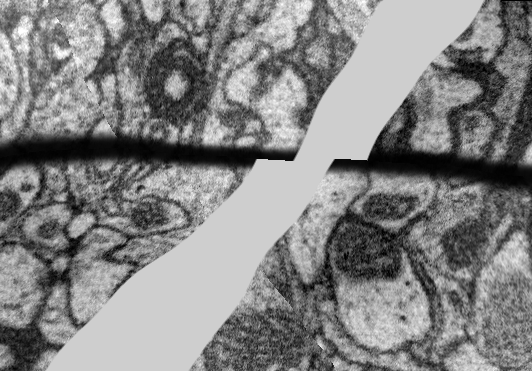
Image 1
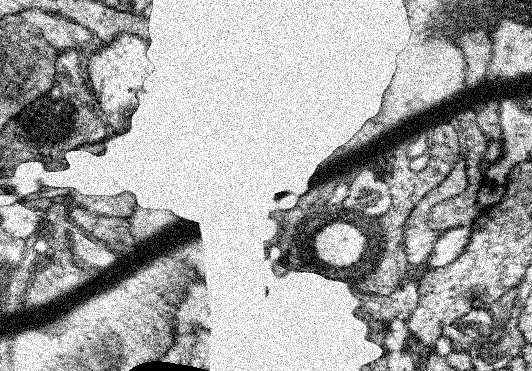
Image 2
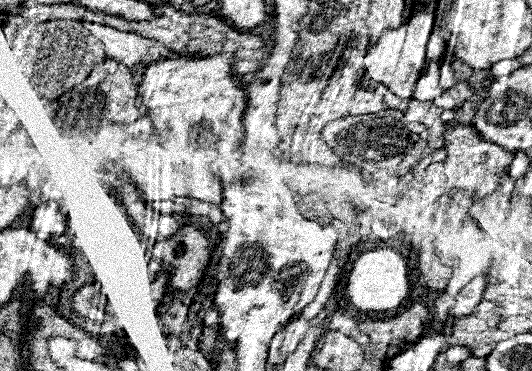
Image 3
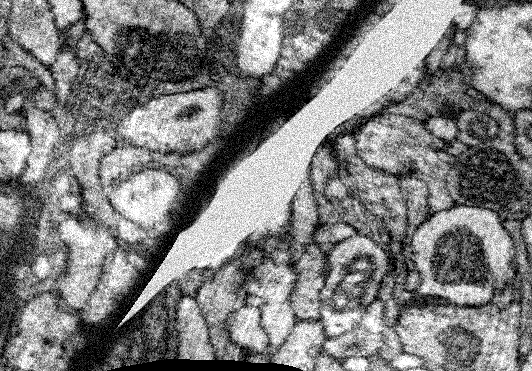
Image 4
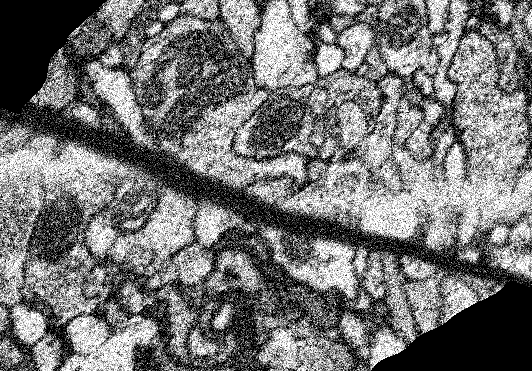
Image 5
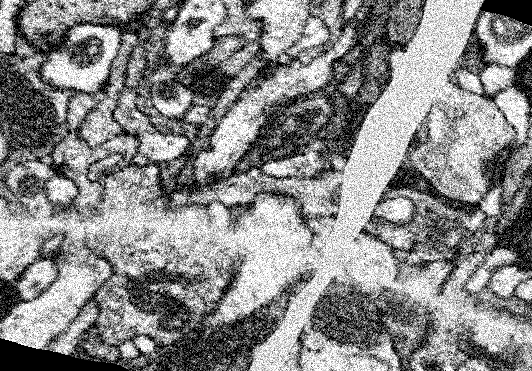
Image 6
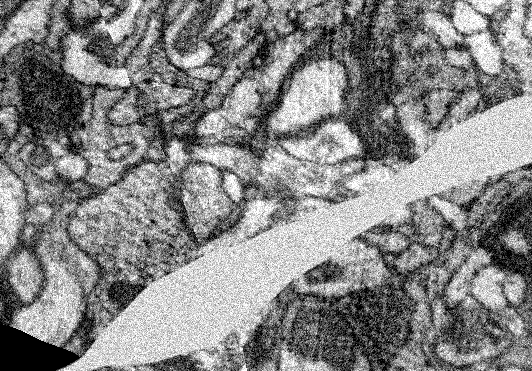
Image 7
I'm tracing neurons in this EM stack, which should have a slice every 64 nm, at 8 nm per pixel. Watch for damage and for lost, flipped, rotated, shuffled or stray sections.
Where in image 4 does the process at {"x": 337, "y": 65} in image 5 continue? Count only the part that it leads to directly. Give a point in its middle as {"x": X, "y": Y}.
{"x": 446, "y": 129}

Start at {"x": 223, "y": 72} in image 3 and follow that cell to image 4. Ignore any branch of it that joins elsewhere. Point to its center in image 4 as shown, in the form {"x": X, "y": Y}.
{"x": 155, "y": 37}

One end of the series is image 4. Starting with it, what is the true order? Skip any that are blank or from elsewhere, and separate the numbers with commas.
4, 7, 6, 1, 2, 5, 3

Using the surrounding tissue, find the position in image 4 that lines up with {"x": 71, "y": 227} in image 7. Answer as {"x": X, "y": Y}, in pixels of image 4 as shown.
{"x": 420, "y": 69}

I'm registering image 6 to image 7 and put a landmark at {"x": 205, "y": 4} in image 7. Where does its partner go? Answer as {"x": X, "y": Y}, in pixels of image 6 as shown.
{"x": 180, "y": 40}

